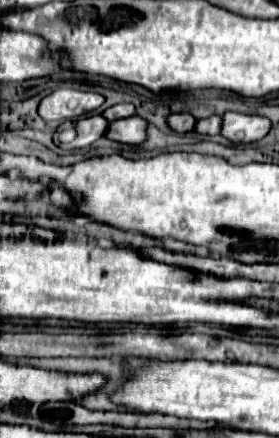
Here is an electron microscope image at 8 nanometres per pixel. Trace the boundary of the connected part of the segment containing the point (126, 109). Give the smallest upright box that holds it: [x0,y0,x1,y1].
[103,104,135,122]

